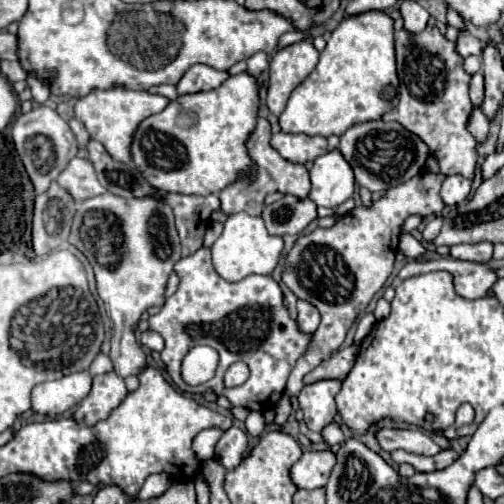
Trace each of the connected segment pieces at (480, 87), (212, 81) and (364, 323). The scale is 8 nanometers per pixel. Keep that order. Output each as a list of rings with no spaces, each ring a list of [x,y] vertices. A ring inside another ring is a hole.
[[[476,72],[472,76],[472,80],[470,80],[470,98],[472,98],[474,106],[482,104],[482,98],[484,98],[484,78],[482,78],[482,72]]]
[[[194,64],[176,84],[178,94],[196,94],[204,90],[218,88],[230,74],[224,70],[216,70],[208,64]]]
[[[366,312],[366,314],[360,318],[360,322],[358,322],[358,330],[356,330],[356,336],[354,336],[354,342],[356,342],[356,344],[360,344],[362,338],[372,330],[374,322],[376,322],[376,318],[374,318],[372,312]]]

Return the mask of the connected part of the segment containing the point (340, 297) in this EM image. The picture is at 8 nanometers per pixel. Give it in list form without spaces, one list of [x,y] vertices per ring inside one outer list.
[[[420,172],[406,182],[388,188],[382,198],[372,202],[370,208],[354,208],[332,228],[316,228],[296,240],[294,248],[286,256],[282,282],[296,294],[296,298],[308,300],[320,310],[321,322],[314,332],[308,352],[296,362],[288,378],[286,394],[300,394],[304,386],[302,378],[342,346],[352,322],[366,310],[374,294],[384,286],[394,268],[394,254],[398,250],[398,236],[404,220],[410,214],[430,216],[444,210],[444,202],[438,194],[442,180],[444,174]]]

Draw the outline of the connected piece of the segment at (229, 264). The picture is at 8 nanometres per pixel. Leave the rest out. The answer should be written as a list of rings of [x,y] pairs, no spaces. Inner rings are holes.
[[[238,212],[224,222],[224,232],[212,246],[212,260],[216,272],[228,280],[238,282],[250,274],[272,274],[278,266],[284,250],[284,240],[280,236],[272,236],[266,232],[264,220],[248,216],[246,212]]]

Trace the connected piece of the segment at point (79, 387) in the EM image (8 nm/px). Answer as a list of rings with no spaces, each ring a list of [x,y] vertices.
[[[76,372],[60,380],[38,384],[32,390],[32,410],[38,414],[62,414],[82,402],[90,388],[92,376],[88,372]]]

